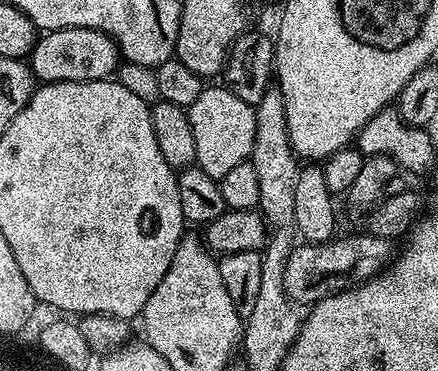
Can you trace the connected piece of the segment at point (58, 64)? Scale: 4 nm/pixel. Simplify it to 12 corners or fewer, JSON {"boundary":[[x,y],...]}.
{"boundary":[[91,28],[39,35],[28,57],[42,84],[118,71],[112,36]]}

